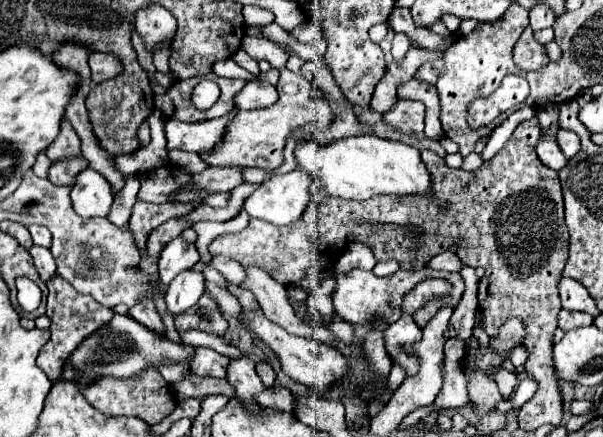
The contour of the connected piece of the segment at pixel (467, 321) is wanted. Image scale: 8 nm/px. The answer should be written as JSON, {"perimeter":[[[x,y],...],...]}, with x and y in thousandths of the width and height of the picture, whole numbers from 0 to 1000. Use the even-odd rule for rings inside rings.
{"perimeter":[[[768,606],[768,616],[761,620],[768,648],[771,648],[771,680],[761,689],[758,707],[748,721],[745,735],[745,757],[748,771],[761,771],[768,780],[781,776],[781,753],[788,744],[788,712],[791,712],[791,634],[788,634],[788,616]]]}

